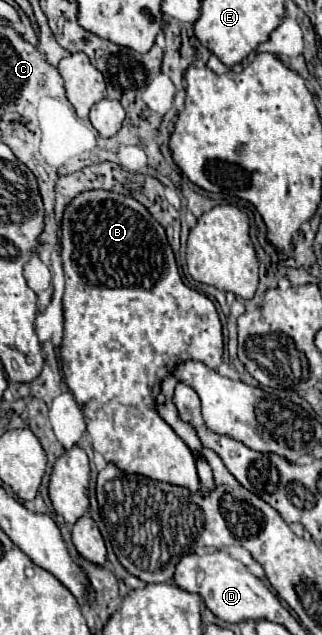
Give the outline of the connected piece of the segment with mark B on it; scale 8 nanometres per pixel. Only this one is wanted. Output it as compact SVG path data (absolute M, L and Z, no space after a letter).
M109 190L79 192L63 212L61 232L65 272L61 368L69 390L77 404L81 404L95 452L101 452L107 462L123 472L171 482L195 494L199 490L195 456L159 416L155 400L161 392L163 378L169 376L179 362L201 360L211 368L221 364L223 334L215 304L183 284L163 226L133 196Z

